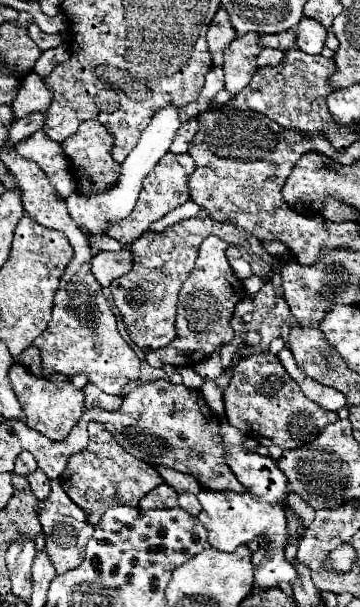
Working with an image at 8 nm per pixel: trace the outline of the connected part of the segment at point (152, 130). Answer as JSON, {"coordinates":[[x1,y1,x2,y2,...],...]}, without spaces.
{"coordinates":[[165,106,161,108,149,122,149,126,143,130,141,138,139,138,139,144,129,152,129,156,125,158,125,162,121,164,121,178,119,182,105,190,105,192,99,192,95,196,89,196,85,198,83,194,71,194,67,198,67,208,69,208,69,214,71,218,77,222,77,226,83,226,87,228,89,236,95,236,95,234,107,234,107,226,109,222,119,222,123,218,127,218,131,214,131,210,135,208,135,202,139,198,139,192,141,192,141,182,143,178,155,168,155,164,159,162,159,158,169,152,169,146,175,138,175,132,179,130,181,126,181,120,179,120,179,106]]}

